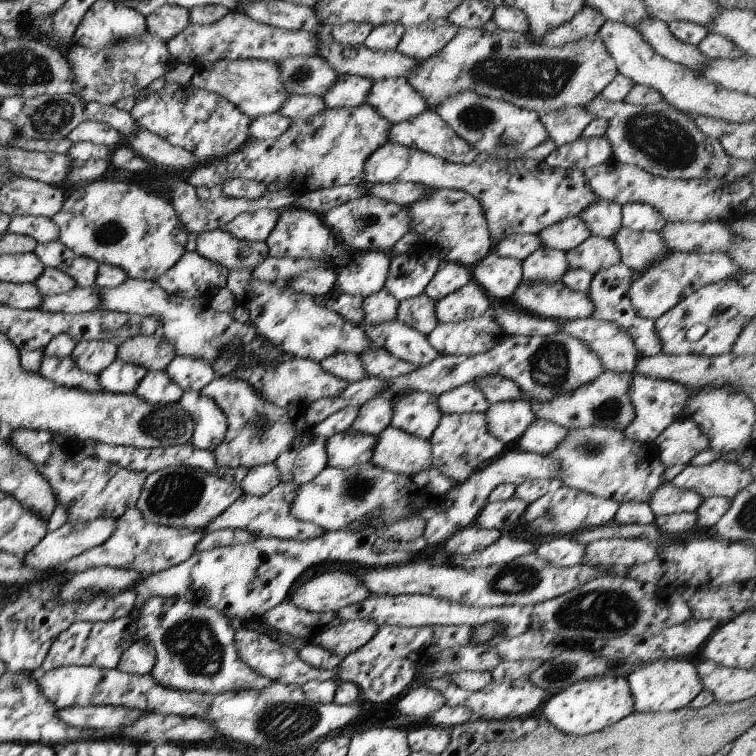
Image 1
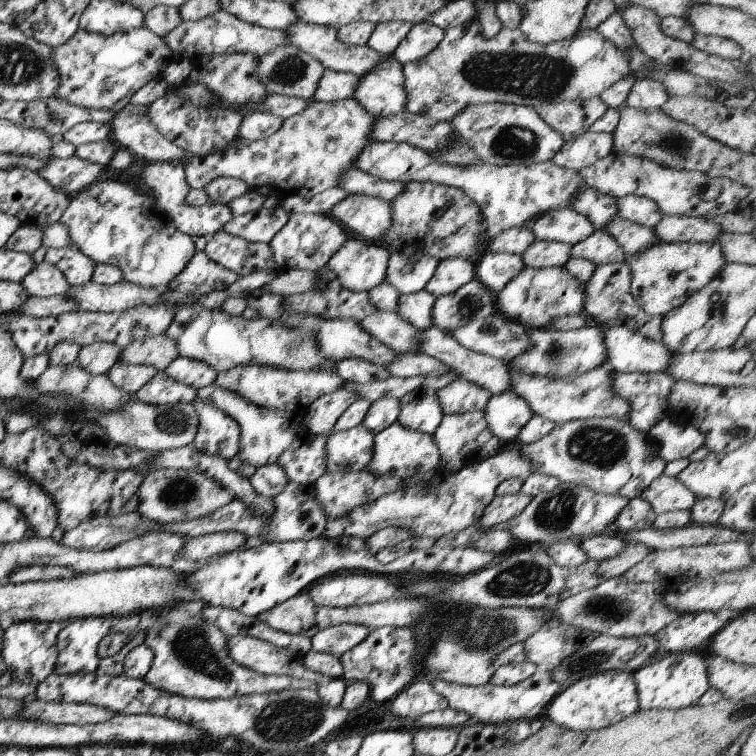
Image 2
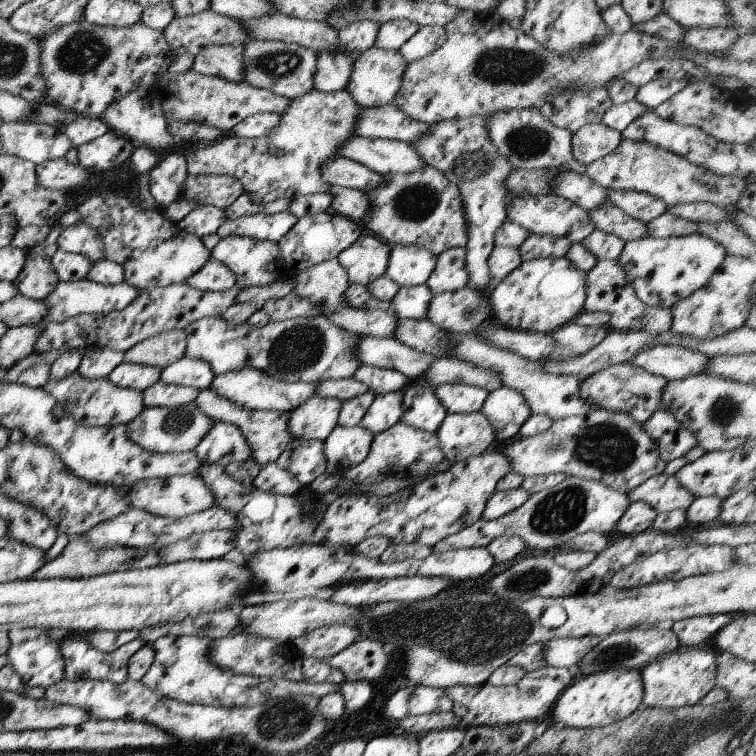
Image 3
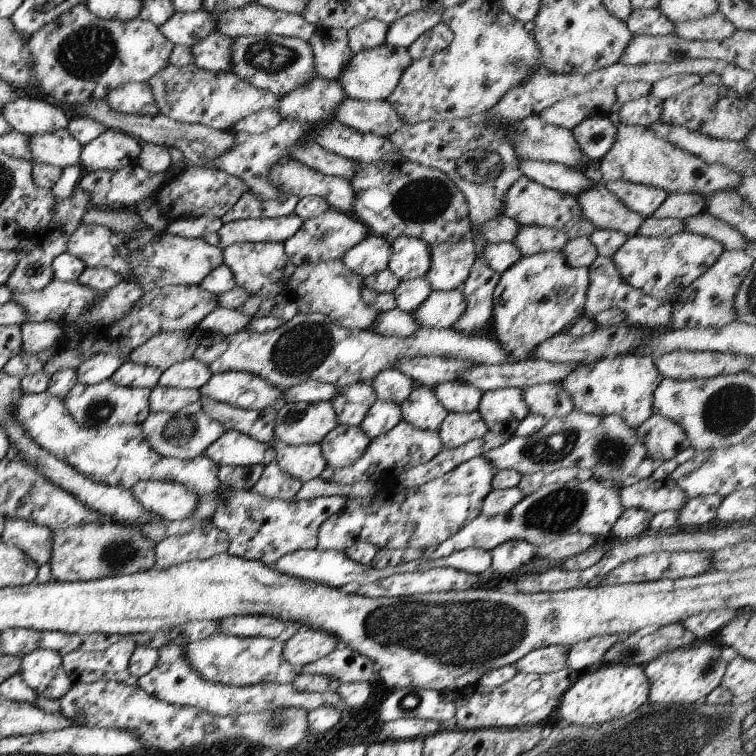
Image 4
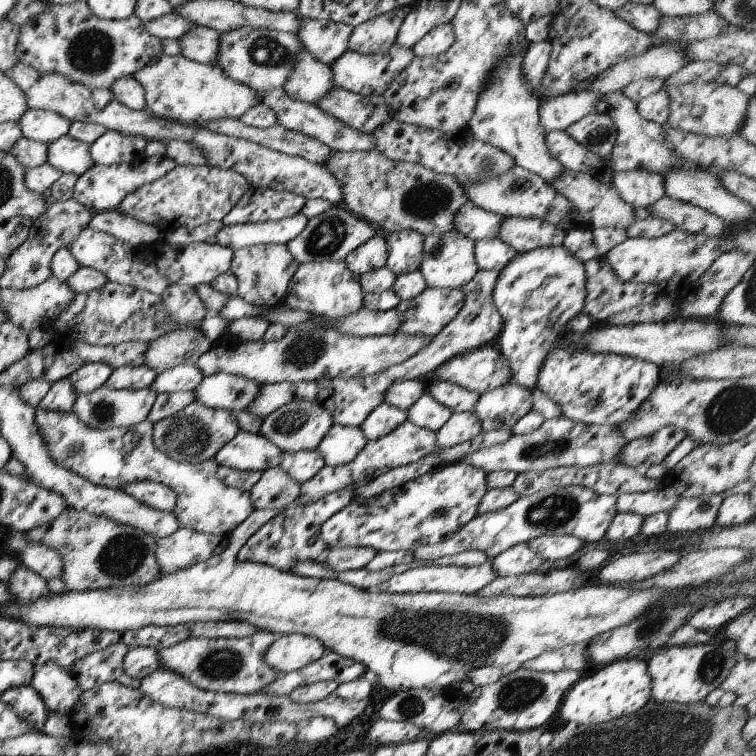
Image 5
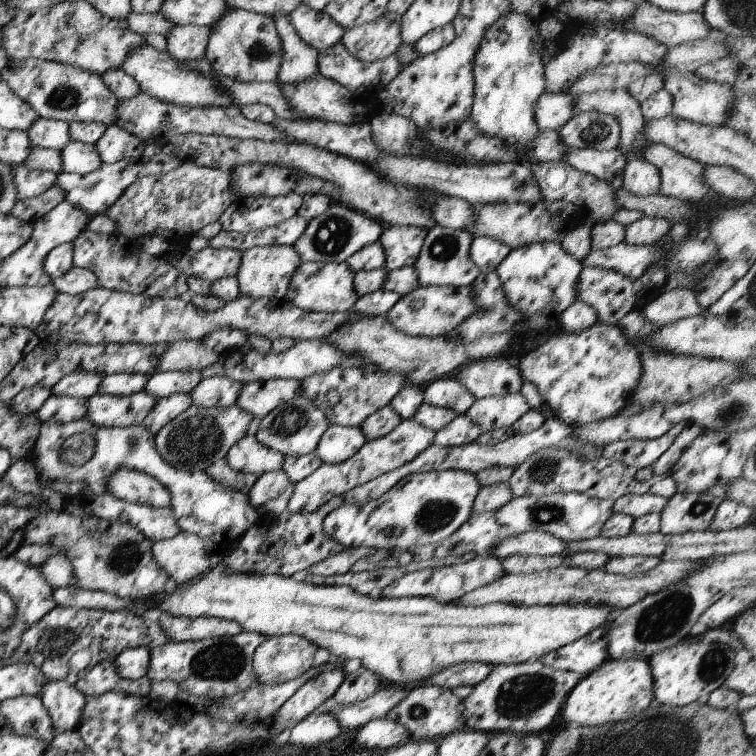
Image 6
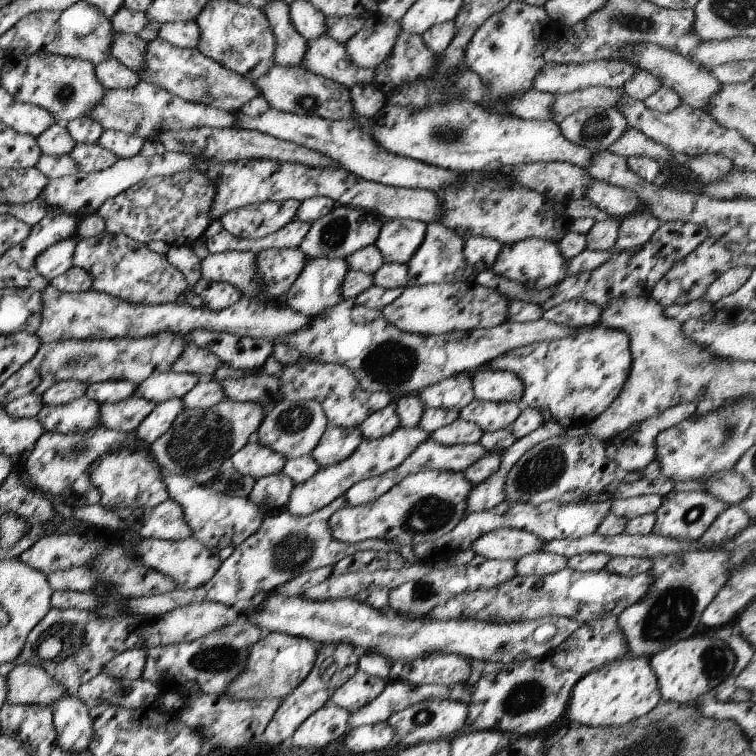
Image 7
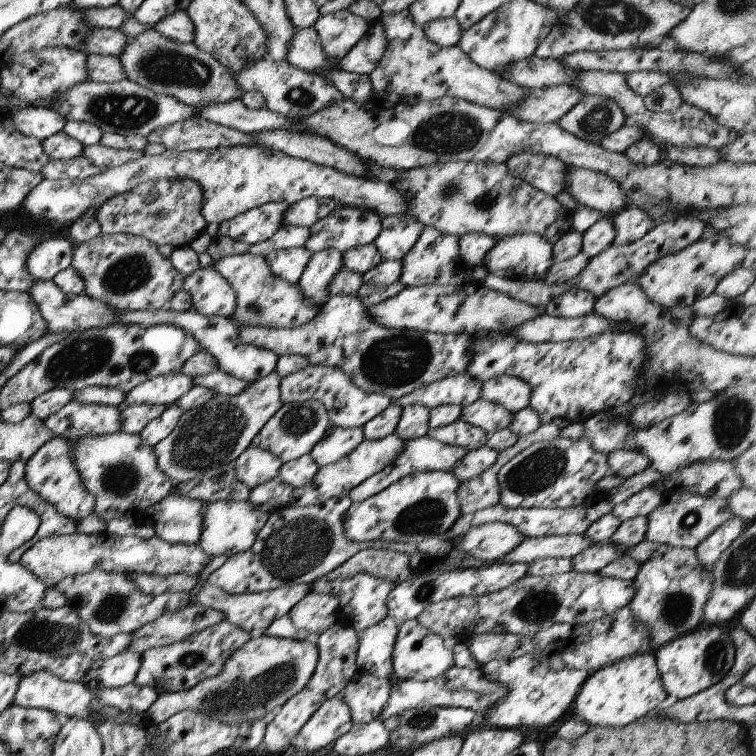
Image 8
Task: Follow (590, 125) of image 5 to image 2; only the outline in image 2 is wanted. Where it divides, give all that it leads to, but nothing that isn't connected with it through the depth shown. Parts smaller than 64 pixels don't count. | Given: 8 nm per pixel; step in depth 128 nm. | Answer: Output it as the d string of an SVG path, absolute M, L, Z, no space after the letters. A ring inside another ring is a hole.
M585 131L572 138L569 143L553 155L551 161L578 172L591 166L595 161L601 160L613 150L613 135L609 133L596 133Z

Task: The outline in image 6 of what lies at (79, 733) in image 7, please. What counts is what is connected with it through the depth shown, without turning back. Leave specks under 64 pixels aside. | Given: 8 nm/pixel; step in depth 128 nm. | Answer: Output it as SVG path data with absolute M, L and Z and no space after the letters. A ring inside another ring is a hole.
M47 681L39 698L48 712L55 732L76 730L86 697L67 681Z

